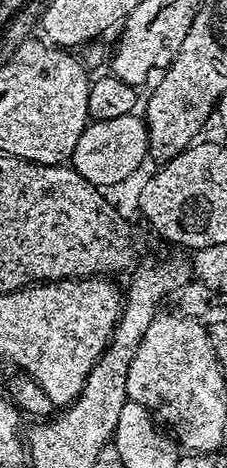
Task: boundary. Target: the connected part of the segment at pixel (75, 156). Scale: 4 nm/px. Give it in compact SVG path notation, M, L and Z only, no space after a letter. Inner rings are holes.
M137 114L122 115L117 119L89 122L69 155L71 168L85 181L105 188L122 182L147 158L149 137L146 125Z

